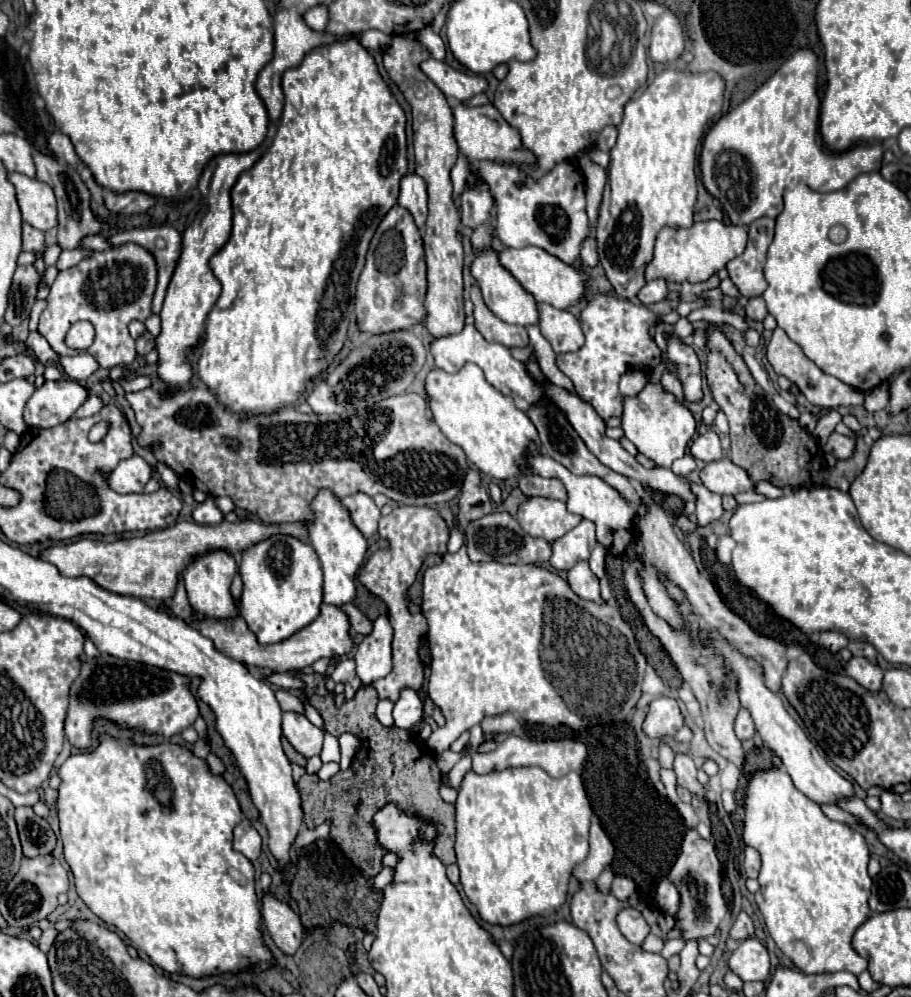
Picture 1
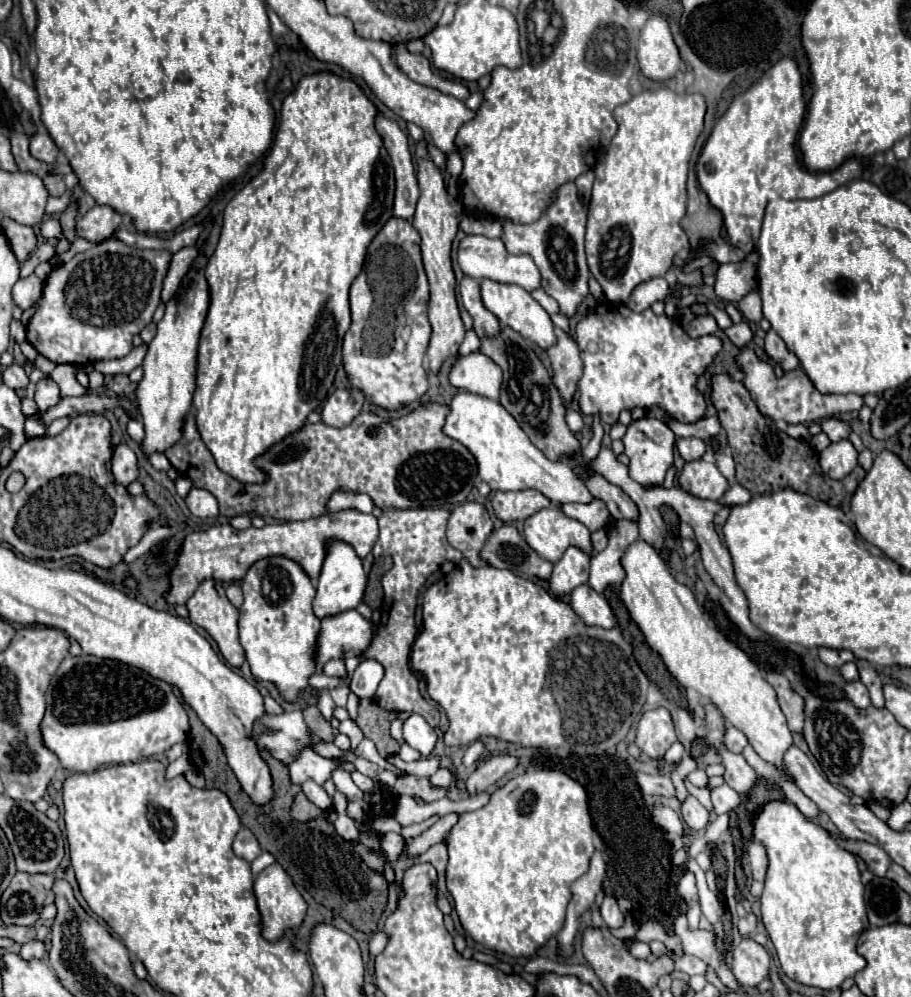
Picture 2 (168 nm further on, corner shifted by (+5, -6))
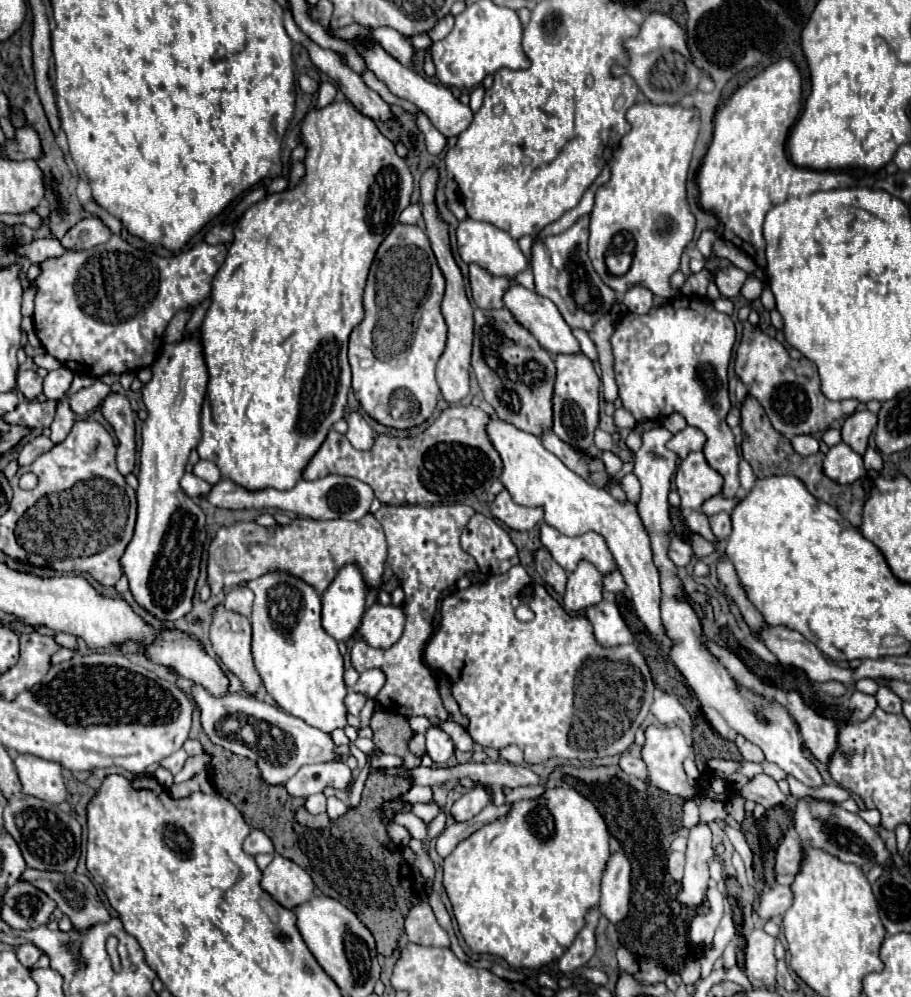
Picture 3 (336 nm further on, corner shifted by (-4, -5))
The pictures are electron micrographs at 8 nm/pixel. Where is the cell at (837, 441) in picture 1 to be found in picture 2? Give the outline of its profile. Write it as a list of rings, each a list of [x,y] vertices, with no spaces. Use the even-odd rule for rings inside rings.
[[[849,440],[829,444],[819,454],[819,464],[825,476],[833,480],[843,480],[857,466],[857,450]]]

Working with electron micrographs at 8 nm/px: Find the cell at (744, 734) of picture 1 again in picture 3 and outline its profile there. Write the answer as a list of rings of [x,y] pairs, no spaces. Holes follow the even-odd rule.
[[[736,737],[736,747],[738,747],[738,751],[742,753],[742,757],[746,759],[746,761],[754,761],[754,763],[760,763],[762,759],[764,759],[764,753],[762,753],[762,749],[758,747],[758,745],[752,745],[748,739],[744,739],[744,737]]]

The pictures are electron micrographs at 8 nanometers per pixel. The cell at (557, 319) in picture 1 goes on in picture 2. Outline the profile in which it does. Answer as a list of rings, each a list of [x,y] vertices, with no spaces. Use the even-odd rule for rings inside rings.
[[[555,328],[555,334],[557,334],[557,344],[551,346],[547,354],[553,368],[553,384],[561,394],[563,406],[569,406],[577,392],[577,382],[583,374],[583,362],[575,340],[571,340],[559,328]]]

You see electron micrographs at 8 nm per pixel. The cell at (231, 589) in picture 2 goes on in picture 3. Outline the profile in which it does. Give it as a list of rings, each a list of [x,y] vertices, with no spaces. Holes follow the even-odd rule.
[[[240,585],[232,591],[228,591],[226,597],[224,597],[226,609],[232,609],[232,611],[236,611],[240,615],[246,615],[246,617],[250,617],[252,601],[254,601],[254,593],[246,585]]]

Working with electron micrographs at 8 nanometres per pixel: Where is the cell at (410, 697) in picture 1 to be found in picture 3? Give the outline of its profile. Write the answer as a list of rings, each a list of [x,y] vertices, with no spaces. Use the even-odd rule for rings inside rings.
[[[430,727],[426,733],[426,751],[434,763],[446,763],[454,751],[454,743],[440,727]]]

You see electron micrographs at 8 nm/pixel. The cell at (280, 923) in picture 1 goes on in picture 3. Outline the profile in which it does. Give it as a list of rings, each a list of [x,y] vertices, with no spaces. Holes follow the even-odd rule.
[[[276,855],[274,861],[262,873],[262,889],[286,909],[296,909],[296,905],[304,905],[304,901],[312,899],[314,883],[312,877],[304,869],[300,869],[294,861]]]

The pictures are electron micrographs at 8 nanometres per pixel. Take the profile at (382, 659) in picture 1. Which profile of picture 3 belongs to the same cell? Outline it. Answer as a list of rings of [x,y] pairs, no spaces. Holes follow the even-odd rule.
[[[368,669],[368,671],[364,671],[360,675],[358,683],[354,685],[354,691],[374,699],[376,693],[384,687],[384,683],[386,683],[386,677],[384,677],[384,671],[382,669]]]

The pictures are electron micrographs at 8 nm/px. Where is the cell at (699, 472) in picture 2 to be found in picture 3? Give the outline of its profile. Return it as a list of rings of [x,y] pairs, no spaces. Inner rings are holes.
[[[690,453],[680,461],[676,471],[676,487],[682,497],[682,509],[700,509],[702,503],[720,493],[724,479],[716,473],[702,453]]]

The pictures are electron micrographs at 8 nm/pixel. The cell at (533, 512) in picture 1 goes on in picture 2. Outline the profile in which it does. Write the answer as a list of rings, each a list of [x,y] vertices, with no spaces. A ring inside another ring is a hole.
[[[557,508],[541,510],[539,514],[533,514],[523,524],[523,536],[527,544],[543,558],[555,564],[563,552],[571,546],[583,550],[591,556],[591,538],[589,530],[571,518],[567,518]]]

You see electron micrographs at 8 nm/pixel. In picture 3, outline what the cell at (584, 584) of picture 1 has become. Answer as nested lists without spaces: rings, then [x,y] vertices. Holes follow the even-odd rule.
[[[602,599],[596,605],[590,605],[586,609],[586,617],[594,627],[594,635],[600,645],[612,647],[622,643],[632,643],[632,633],[628,625],[624,623],[616,603]]]

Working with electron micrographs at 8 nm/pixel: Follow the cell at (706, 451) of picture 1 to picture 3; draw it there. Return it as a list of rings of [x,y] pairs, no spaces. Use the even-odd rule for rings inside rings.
[[[686,427],[668,441],[668,449],[672,449],[680,459],[688,457],[688,453],[692,451],[702,451],[702,447],[704,447],[704,433],[700,433],[700,429],[696,427]]]

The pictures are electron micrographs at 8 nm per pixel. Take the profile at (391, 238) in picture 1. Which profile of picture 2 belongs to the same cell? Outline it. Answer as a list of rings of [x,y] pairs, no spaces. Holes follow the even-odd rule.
[[[391,218],[381,232],[373,238],[367,260],[365,260],[365,276],[363,272],[355,278],[351,286],[351,316],[353,324],[343,338],[343,366],[349,378],[349,384],[355,390],[361,390],[369,402],[381,406],[385,410],[399,410],[419,400],[427,392],[427,370],[423,368],[423,356],[431,338],[431,324],[427,320],[427,302],[429,302],[429,284],[421,262],[419,250],[419,232],[411,226],[411,222],[401,218]]]

